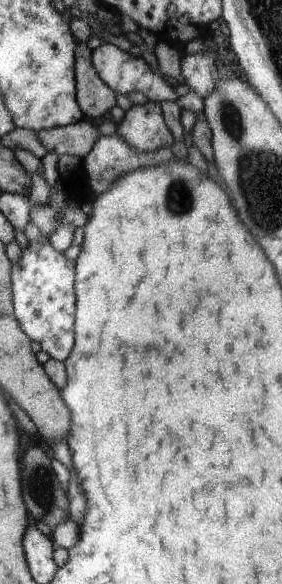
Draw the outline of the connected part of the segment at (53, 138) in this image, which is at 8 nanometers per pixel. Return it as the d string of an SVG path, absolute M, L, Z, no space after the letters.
M86 118L64 128L43 130L37 134L48 151L61 155L76 155L81 159L92 150L101 135L99 128Z

